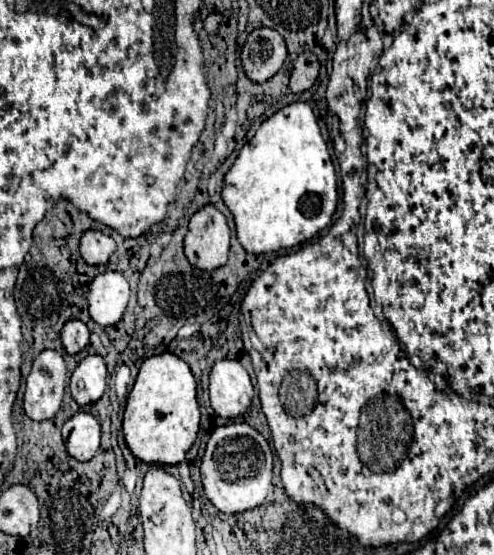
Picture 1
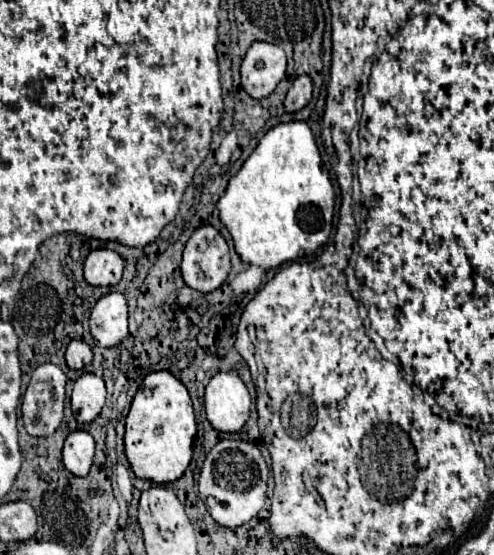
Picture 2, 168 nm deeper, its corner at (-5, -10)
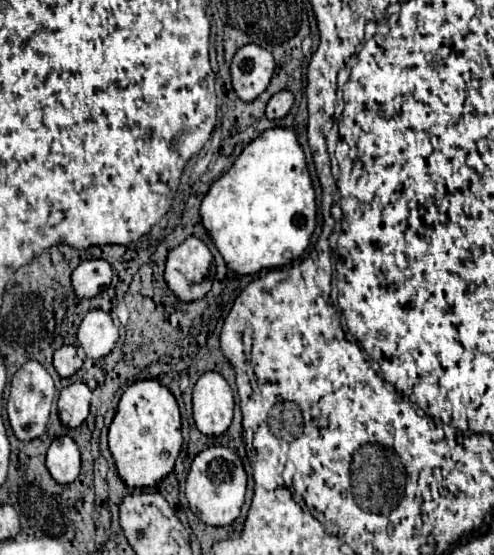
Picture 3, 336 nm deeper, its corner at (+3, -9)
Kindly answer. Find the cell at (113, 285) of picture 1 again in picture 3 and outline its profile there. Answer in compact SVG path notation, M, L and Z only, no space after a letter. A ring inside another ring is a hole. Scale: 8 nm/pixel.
M90 311L80 323L78 343L86 357L102 359L106 357L118 341L118 327L112 323L110 315L104 311Z

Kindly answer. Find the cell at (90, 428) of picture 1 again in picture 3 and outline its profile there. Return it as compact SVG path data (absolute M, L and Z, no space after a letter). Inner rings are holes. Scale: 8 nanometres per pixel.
M70 437L54 439L46 453L46 467L56 483L72 483L80 473L80 451L76 443Z

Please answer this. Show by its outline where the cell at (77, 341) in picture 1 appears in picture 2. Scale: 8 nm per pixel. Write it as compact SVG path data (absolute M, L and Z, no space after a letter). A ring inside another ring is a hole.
M70 342L66 350L66 364L72 370L82 370L92 362L92 348L86 342Z

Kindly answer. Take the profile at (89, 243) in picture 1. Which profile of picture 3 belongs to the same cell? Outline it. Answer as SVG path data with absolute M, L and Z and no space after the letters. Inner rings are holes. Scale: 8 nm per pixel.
M104 259L82 261L72 273L72 289L76 297L92 299L102 293L112 281L112 267Z

